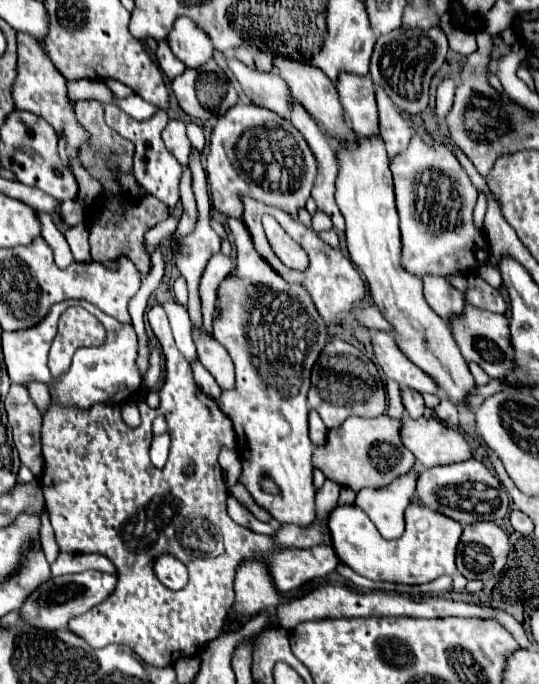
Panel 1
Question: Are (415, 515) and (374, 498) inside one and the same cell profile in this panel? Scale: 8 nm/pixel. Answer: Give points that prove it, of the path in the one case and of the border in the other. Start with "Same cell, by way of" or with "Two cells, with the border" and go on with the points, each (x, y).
Two cells, with the border (399, 538), (404, 534), (405, 510), (411, 505), (411, 502)

